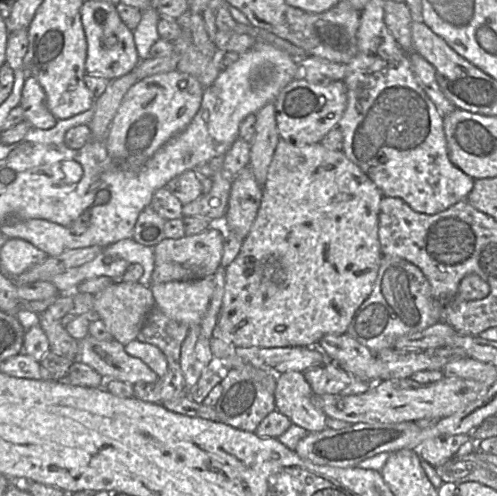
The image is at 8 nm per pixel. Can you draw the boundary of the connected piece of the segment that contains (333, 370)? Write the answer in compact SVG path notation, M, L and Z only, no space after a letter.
M335 363L307 369L303 376L315 395L340 394L353 378Z

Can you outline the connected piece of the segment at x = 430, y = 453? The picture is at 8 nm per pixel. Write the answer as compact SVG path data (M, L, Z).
M470 434L438 436L423 441L413 451L419 460L422 459L436 468L453 458L470 438Z

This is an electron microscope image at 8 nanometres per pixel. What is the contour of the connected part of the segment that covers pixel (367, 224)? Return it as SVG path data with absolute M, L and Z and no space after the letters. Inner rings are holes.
M280 138L268 168L257 216L238 255L225 268L225 290L217 321L217 335L236 347L275 348L315 346L325 335L345 334L355 312L368 298L377 279L382 258L378 229L380 202L383 197L374 182L342 150L327 149L322 143L296 146Z

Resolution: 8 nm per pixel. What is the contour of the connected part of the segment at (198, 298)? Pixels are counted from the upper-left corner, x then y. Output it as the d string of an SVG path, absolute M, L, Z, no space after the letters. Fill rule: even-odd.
M214 275L194 281L149 284L155 306L167 317L187 325L199 325L212 298Z

